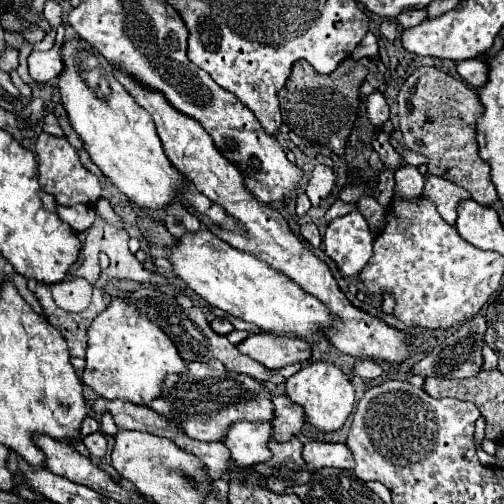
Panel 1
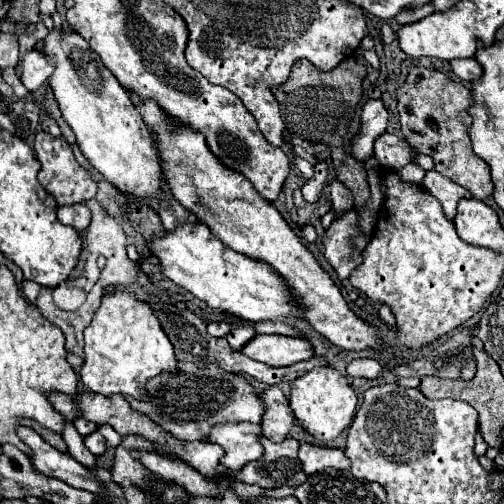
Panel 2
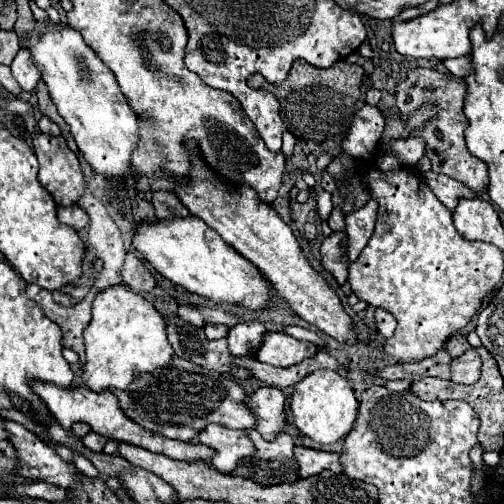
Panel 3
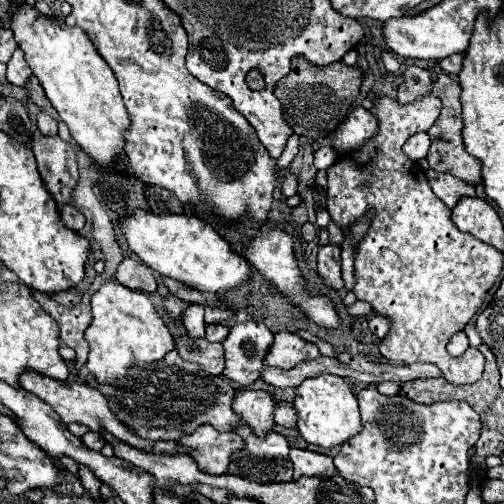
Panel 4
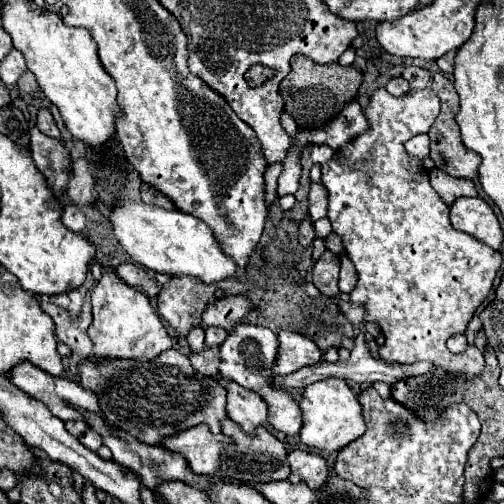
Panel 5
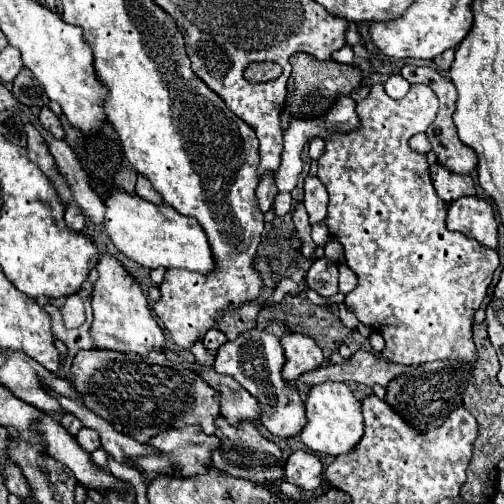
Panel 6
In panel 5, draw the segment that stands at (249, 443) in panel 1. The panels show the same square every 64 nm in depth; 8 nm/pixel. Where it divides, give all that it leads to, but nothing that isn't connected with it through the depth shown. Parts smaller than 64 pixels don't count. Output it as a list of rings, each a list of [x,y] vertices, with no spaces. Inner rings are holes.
[[[198,424],[196,428],[188,428],[188,432],[178,432],[176,436],[168,436],[168,440],[160,440],[160,446],[182,454],[190,470],[202,476],[216,474],[220,468],[220,452],[228,444],[228,436],[212,434],[206,424]]]

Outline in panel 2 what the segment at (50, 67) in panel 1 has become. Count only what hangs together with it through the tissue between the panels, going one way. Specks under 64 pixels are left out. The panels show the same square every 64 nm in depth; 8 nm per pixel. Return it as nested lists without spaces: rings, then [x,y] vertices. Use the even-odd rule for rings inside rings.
[[[30,50],[28,54],[24,54],[16,64],[16,68],[20,68],[20,80],[28,88],[28,92],[38,90],[52,74],[52,66],[36,50]]]

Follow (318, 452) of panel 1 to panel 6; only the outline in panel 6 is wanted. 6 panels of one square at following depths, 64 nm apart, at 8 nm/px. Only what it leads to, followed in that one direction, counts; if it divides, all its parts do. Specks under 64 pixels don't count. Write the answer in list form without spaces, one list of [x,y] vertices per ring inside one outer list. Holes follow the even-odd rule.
[[[296,450],[286,460],[284,476],[290,484],[306,492],[314,492],[316,488],[322,486],[322,462],[318,460],[318,456],[310,452]]]

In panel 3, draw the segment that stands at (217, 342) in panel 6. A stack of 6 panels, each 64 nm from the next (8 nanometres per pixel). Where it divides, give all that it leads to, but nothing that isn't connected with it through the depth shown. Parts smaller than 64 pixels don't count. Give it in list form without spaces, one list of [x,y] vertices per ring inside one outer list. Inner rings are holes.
[[[206,324],[204,332],[206,332],[206,338],[208,338],[208,340],[218,340],[218,338],[226,338],[226,336],[228,336],[228,326]]]

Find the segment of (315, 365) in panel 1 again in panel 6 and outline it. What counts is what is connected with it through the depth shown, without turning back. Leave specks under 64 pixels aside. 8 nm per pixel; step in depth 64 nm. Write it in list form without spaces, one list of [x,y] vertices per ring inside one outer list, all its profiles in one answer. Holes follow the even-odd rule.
[[[342,382],[316,384],[306,398],[306,416],[308,424],[302,430],[300,438],[310,450],[326,456],[340,456],[352,452],[364,434],[360,402],[354,398],[352,390]]]

